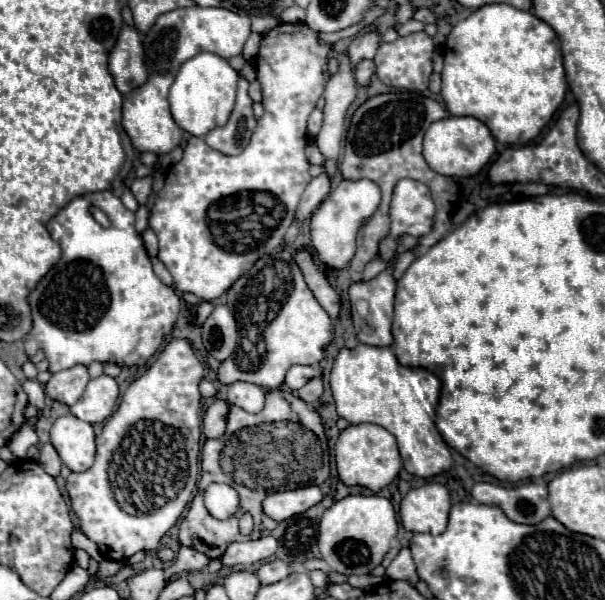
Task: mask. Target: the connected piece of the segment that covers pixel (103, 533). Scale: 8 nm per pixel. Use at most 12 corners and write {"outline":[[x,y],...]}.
{"outline":[[172,339],[70,473],[104,559],[154,551],[198,477],[202,363]]}

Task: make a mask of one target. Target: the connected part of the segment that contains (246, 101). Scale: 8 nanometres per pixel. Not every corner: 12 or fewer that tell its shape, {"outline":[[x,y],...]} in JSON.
{"outline":[[238,77],[238,95],[226,125],[204,135],[224,155],[238,155],[256,129],[248,81]]}

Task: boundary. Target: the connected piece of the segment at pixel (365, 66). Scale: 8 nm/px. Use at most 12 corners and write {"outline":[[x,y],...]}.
{"outline":[[360,61],[356,65],[358,85],[368,85],[374,75],[374,61]]}

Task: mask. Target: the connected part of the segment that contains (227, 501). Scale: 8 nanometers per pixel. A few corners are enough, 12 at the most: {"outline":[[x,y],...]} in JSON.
{"outline":[[214,483],[204,501],[218,519],[236,513],[236,491]]}

